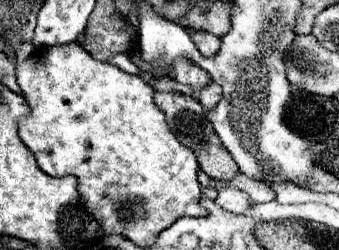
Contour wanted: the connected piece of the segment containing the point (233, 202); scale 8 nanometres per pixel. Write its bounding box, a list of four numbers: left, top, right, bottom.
[216,188,250,214]

